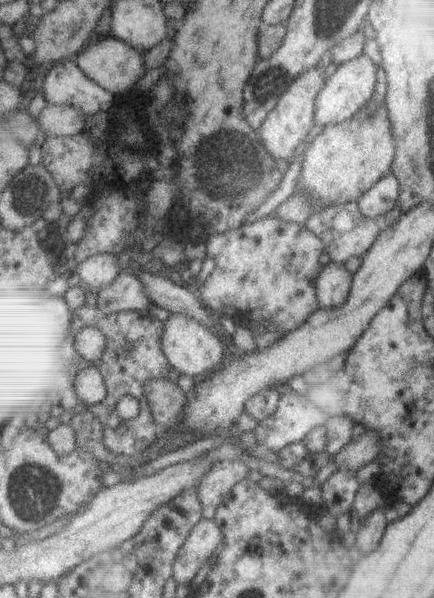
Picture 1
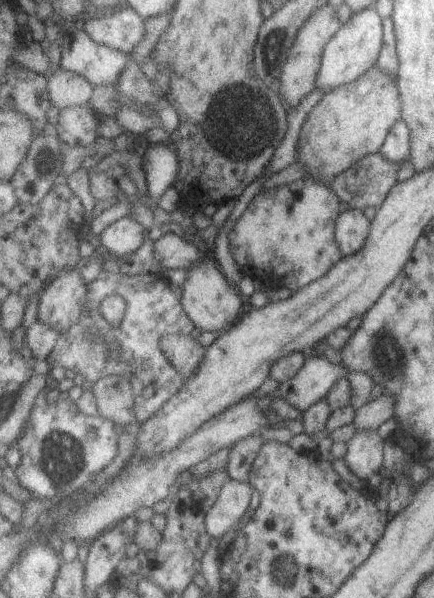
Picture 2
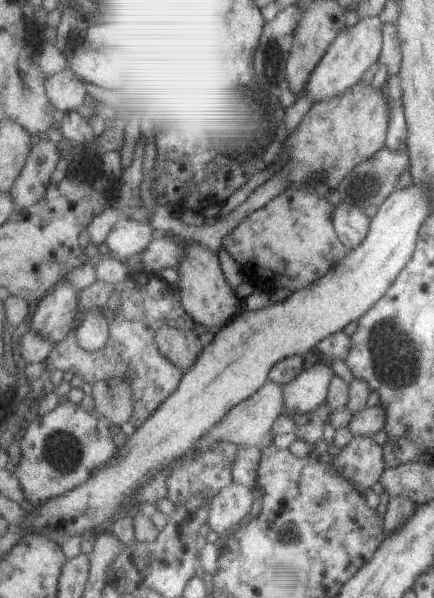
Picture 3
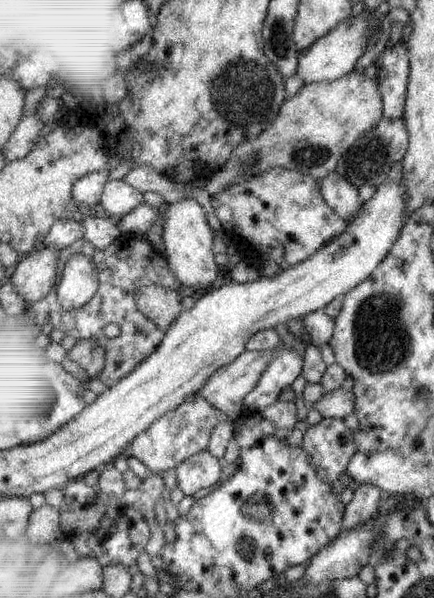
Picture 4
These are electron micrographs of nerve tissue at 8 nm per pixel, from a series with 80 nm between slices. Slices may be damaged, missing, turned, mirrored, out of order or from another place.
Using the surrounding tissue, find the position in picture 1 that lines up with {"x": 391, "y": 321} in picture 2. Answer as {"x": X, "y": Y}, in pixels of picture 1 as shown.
{"x": 368, "y": 370}

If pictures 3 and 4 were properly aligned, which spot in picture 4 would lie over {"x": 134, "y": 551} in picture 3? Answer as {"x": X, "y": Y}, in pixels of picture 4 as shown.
{"x": 98, "y": 508}

